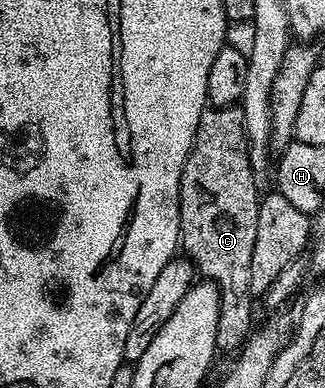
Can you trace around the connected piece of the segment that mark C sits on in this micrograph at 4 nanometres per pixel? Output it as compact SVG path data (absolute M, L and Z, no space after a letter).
M240 105L236 106L209 106L199 116L197 134L193 138L193 147L185 161L185 167L181 173L181 211L179 212L179 228L181 229L180 249L184 257L193 263L196 273L202 279L215 283L219 288L219 328L215 332L218 351L233 350L240 351L246 339L254 327L253 323L253 302L255 295L251 292L251 252L255 249L255 228L259 228L259 193L257 194L257 182L253 167L249 165L249 140L245 136L245 114L241 111Z

